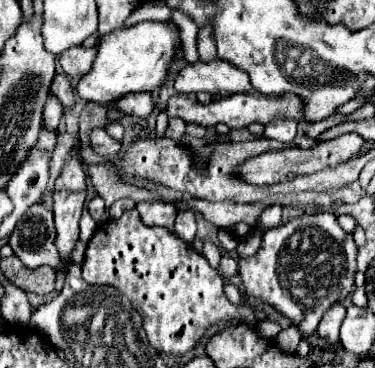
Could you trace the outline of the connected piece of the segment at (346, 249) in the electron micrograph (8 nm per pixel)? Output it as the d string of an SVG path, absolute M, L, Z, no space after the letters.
M302 214L268 230L256 256L238 260L240 278L250 296L272 304L290 322L298 324L302 334L312 334L322 314L354 290L356 252L352 234L340 228L334 214Z

